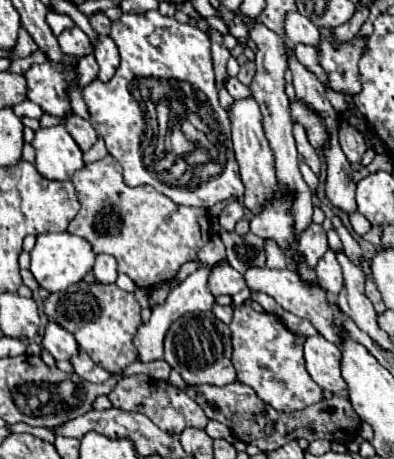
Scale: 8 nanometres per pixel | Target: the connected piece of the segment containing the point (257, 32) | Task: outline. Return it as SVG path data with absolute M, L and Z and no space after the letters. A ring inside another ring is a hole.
M244 16L244 22L252 26L250 38L256 42L258 50L256 50L256 76L250 84L252 94L256 98L256 102L260 104L262 110L262 124L264 124L264 132L266 138L272 146L274 158L276 158L276 176L278 176L278 184L284 188L290 188L294 192L294 228L296 228L296 236L308 228L308 224L312 222L312 194L306 186L306 182L300 176L298 170L298 150L294 144L294 136L292 136L292 120L288 120L288 108L286 108L286 94L284 94L284 72L288 70L286 64L286 42L272 30L268 30L264 24L258 24L250 18Z

